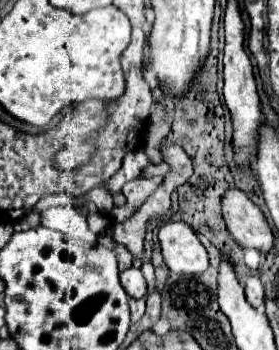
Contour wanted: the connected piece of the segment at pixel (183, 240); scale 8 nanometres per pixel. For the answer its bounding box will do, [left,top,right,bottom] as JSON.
[159,221,209,275]

